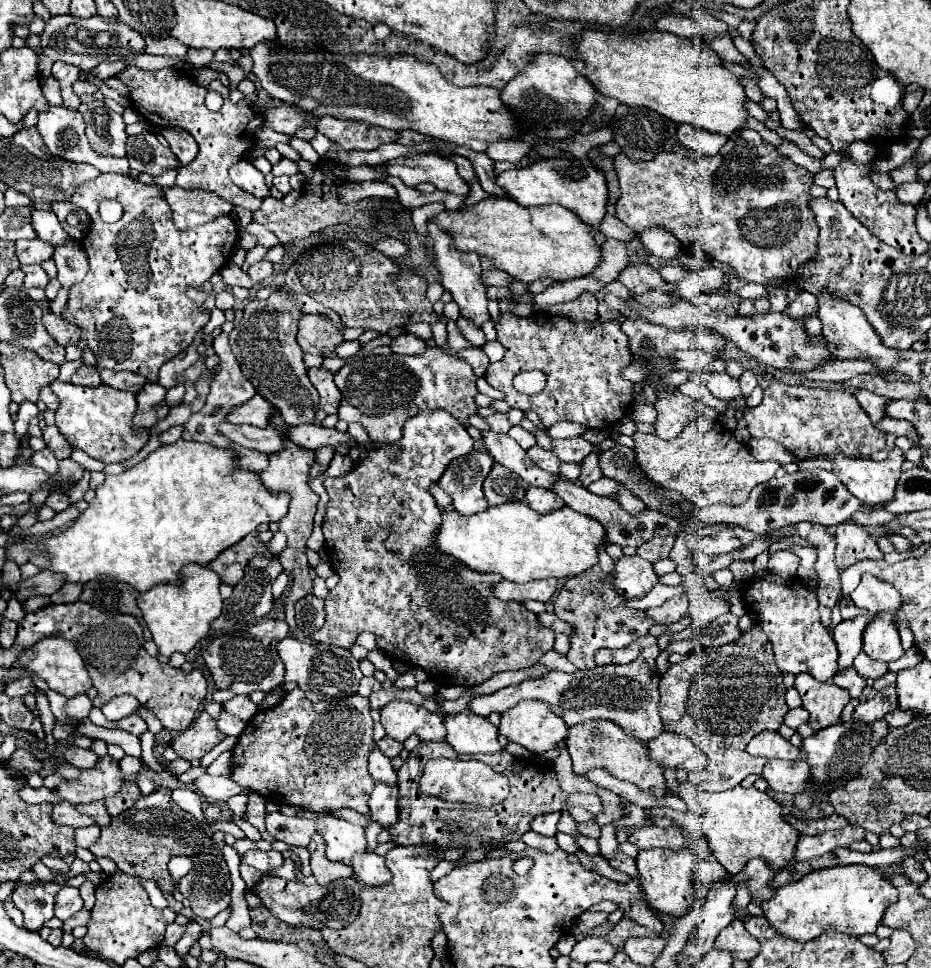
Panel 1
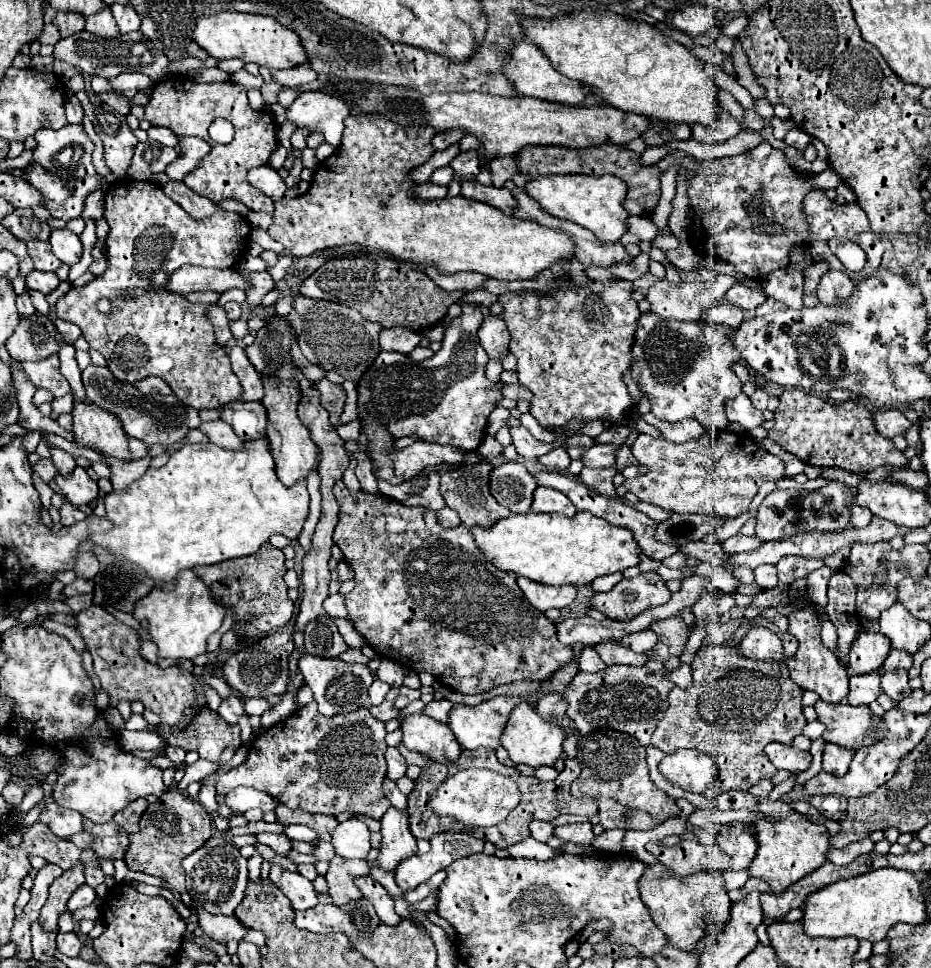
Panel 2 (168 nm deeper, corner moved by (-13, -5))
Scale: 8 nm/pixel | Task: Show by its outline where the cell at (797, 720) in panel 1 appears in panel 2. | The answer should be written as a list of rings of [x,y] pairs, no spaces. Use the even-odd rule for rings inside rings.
[[[811,721],[811,723],[807,723],[805,725],[805,729],[803,729],[803,735],[807,737],[807,739],[819,739],[821,735],[823,735],[823,731],[825,731],[825,725],[823,723],[819,723],[819,721]]]

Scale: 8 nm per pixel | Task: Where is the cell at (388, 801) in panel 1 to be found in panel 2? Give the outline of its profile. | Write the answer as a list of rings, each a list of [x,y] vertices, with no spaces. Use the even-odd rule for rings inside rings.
[[[389,807],[385,817],[381,819],[381,835],[383,835],[383,845],[377,857],[377,865],[383,871],[393,873],[401,861],[417,853],[417,843],[409,831],[407,813]]]

